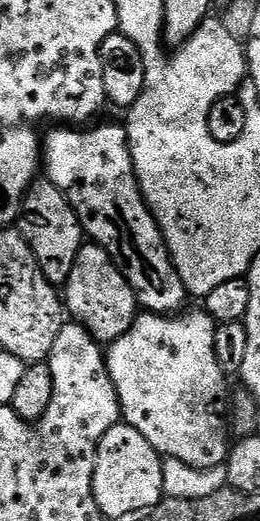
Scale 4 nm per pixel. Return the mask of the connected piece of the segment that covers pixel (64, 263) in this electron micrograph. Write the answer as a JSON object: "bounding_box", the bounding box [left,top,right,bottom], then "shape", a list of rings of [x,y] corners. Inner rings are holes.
{"bounding_box":[16,179,84,287],"shape":[[[48,179],[35,180],[22,201],[22,211],[16,222],[16,228],[28,243],[32,255],[36,255],[36,263],[55,287],[65,286],[68,275],[72,271],[72,263],[84,244],[82,224],[68,199]]]}

